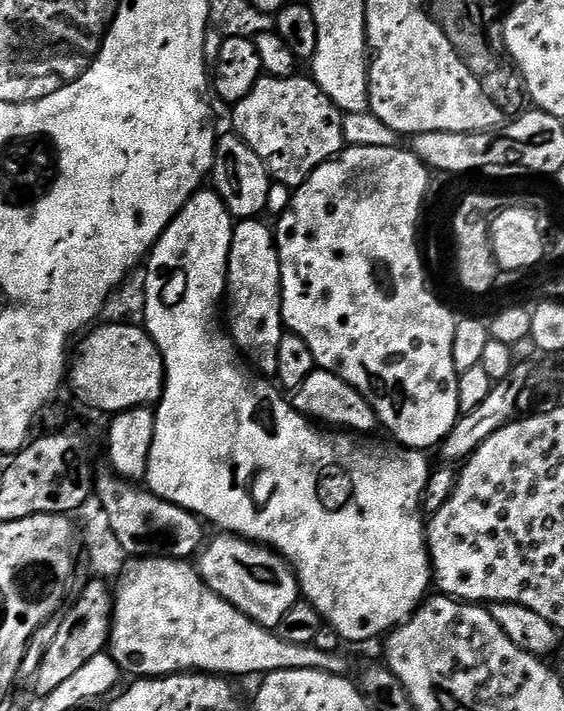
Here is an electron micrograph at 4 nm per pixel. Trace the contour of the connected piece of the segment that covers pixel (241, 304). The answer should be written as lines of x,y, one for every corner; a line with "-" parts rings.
263,219
242,220
233,227
232,241
230,242
230,258
228,259
228,286
226,289
226,328
232,337
233,344
245,357
246,355
252,359
252,364
256,367
255,371
265,378
275,377
278,370
278,346
282,342
282,338
286,335
284,319
282,318
282,298
280,297
280,259
278,258
278,250
276,249
276,237
273,229
263,224

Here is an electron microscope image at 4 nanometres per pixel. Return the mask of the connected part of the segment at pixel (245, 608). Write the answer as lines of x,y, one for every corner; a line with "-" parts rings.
220,534
217,540
209,539
206,547
199,553
198,571
205,586
214,594
220,596
230,606
234,606
248,616
255,624
269,630
274,630
286,618
286,610
290,610
301,599
300,585
296,582
296,573
292,571
287,560
275,553
270,548
253,544
251,540
245,540
231,534

